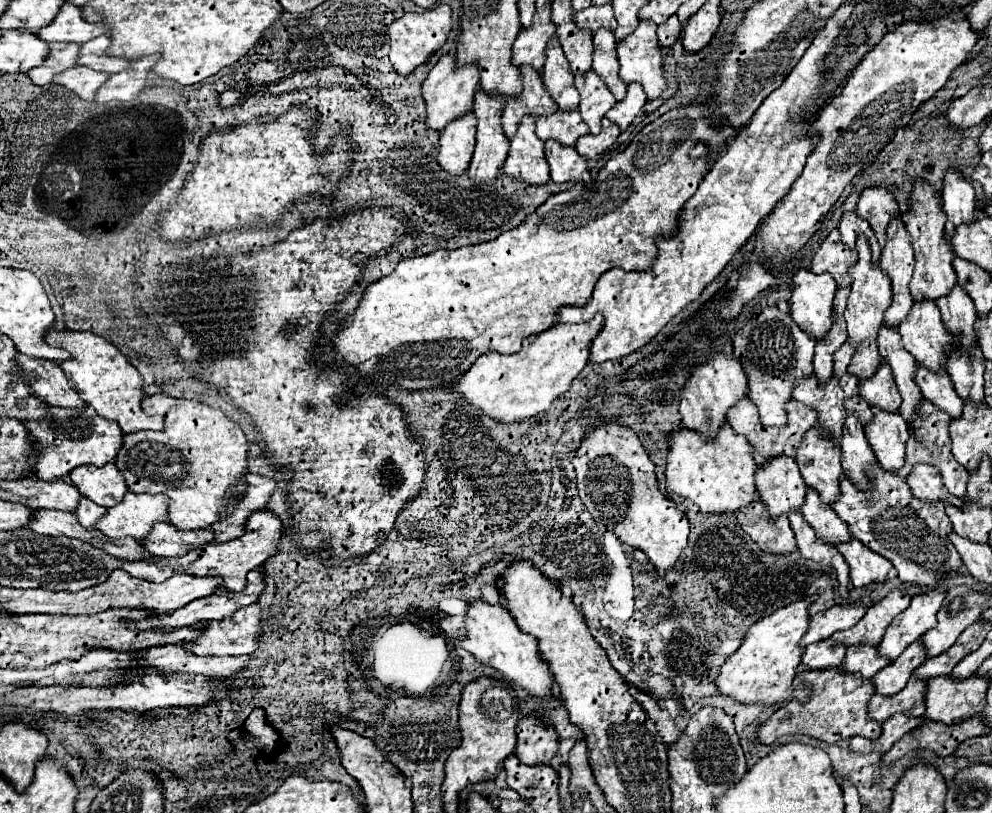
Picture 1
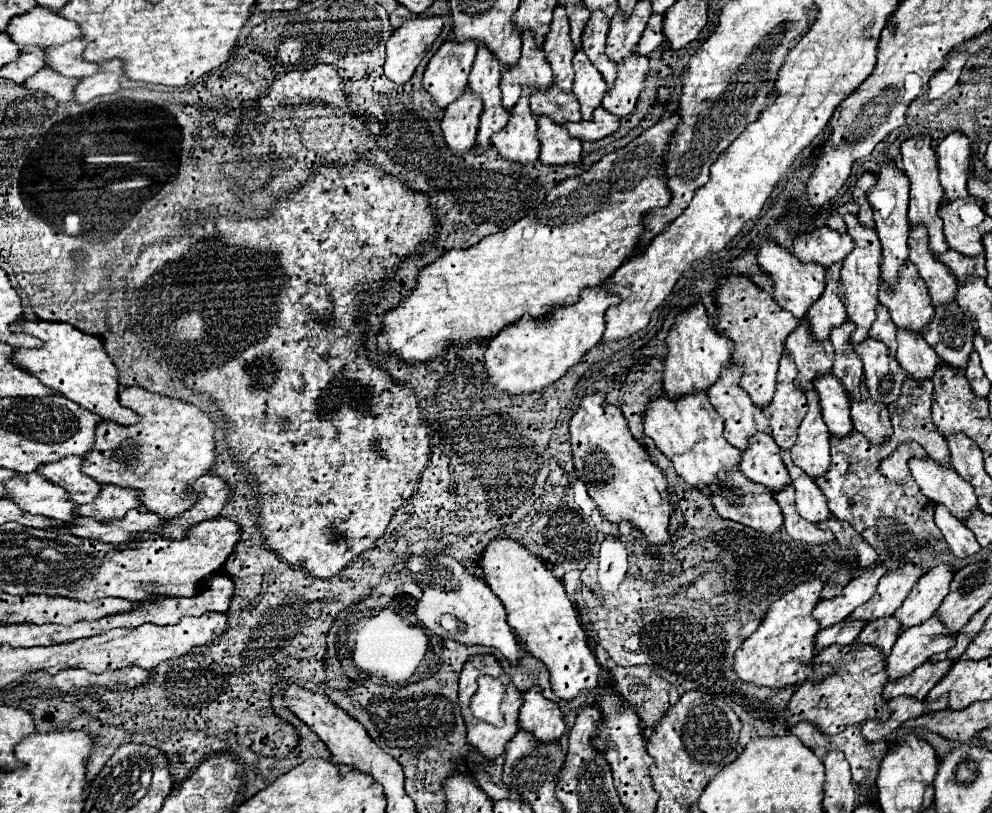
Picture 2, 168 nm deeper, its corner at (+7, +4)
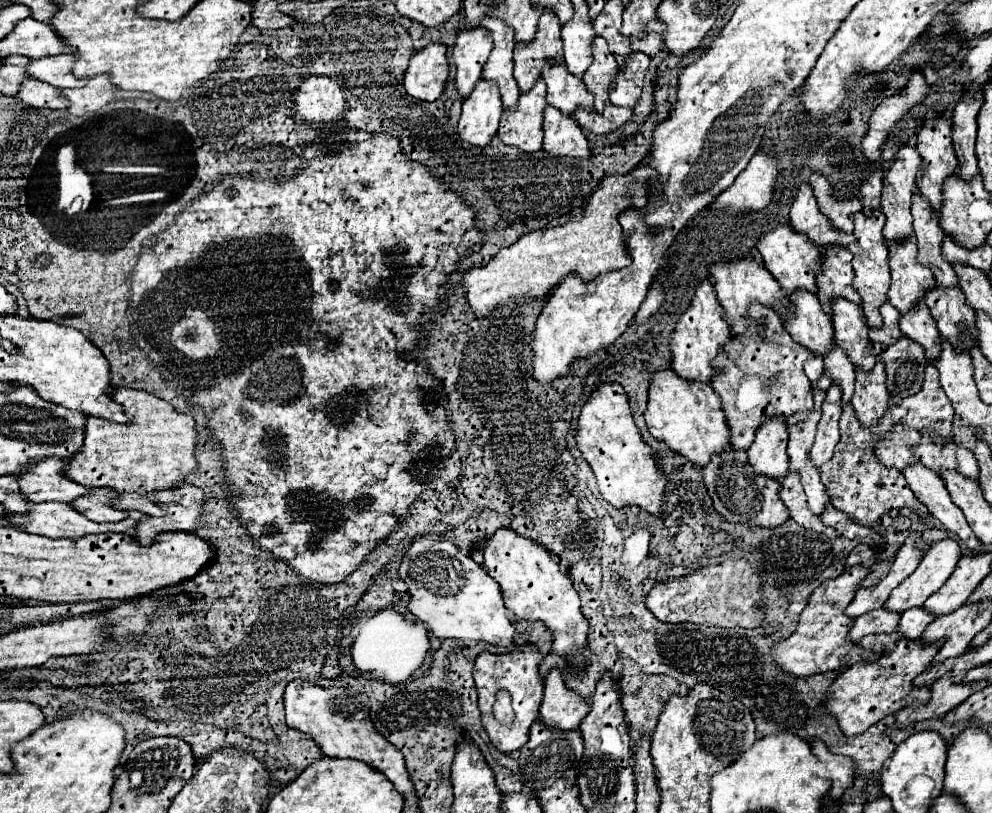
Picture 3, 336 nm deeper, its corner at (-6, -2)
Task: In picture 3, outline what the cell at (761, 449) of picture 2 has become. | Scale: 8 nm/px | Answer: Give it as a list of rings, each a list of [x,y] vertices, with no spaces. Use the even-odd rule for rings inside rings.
[[[772,416],[760,424],[754,442],[748,448],[748,460],[758,474],[768,478],[784,478],[790,468],[786,454],[788,430],[780,416]]]

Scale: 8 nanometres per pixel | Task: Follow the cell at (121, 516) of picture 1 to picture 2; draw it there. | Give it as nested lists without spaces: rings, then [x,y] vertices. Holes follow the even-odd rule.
[[[103,484],[103,492],[99,494],[99,500],[79,506],[77,514],[83,518],[93,518],[97,522],[109,522],[123,518],[129,510],[139,506],[141,506],[139,492],[129,488],[119,488],[115,484]]]

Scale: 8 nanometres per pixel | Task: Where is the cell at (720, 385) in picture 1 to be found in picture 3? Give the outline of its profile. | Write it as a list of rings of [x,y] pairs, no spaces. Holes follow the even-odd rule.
[[[704,280],[696,286],[696,292],[690,300],[690,306],[680,316],[672,336],[670,336],[670,352],[672,352],[672,368],[678,376],[686,380],[700,380],[710,382],[712,372],[712,360],[718,354],[718,350],[728,342],[730,338],[730,324],[724,320],[724,308],[720,306],[716,298],[716,290],[710,280]]]

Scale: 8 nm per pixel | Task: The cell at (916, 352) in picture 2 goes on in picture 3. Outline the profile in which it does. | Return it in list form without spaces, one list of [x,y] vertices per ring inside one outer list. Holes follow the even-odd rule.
[[[924,300],[916,302],[916,306],[912,306],[912,310],[908,310],[906,314],[900,316],[900,330],[904,336],[908,336],[914,342],[924,346],[926,358],[930,364],[936,360],[936,356],[940,354],[940,344],[938,344],[940,332],[936,328],[936,320],[932,318]]]

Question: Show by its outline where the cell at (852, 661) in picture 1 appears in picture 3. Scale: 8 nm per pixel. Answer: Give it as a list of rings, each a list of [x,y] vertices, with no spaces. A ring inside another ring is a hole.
[[[908,608],[908,610],[902,614],[902,618],[900,618],[898,630],[900,630],[904,636],[908,636],[908,638],[918,640],[918,638],[922,636],[924,628],[926,628],[934,618],[936,618],[936,616],[930,614],[930,612],[926,612],[924,608]]]

